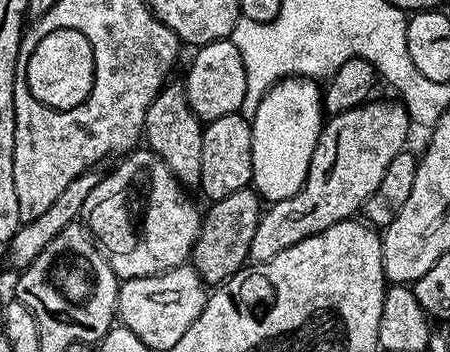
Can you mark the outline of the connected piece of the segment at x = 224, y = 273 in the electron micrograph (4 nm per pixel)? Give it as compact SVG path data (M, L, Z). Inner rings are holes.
M248 186L214 201L210 205L211 209L202 213L199 233L189 260L204 284L208 286L223 284L248 263L253 234L257 234L261 215L259 204L261 205L259 193L254 187Z

